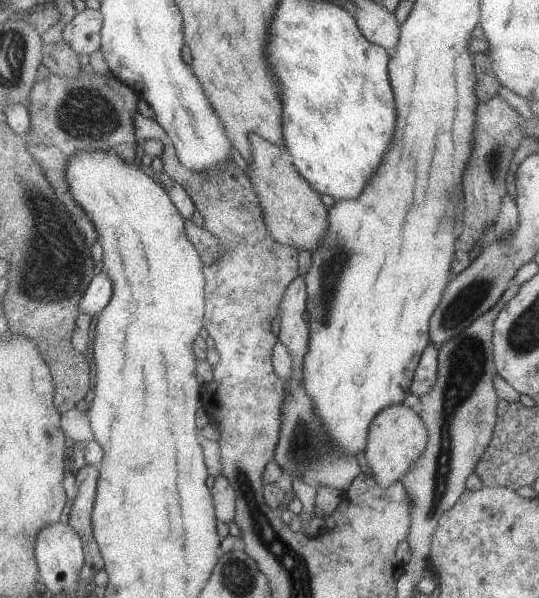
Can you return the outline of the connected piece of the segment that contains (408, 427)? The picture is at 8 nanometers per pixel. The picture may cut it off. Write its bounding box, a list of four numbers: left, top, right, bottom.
[364,404,429,488]

